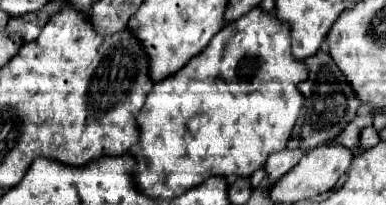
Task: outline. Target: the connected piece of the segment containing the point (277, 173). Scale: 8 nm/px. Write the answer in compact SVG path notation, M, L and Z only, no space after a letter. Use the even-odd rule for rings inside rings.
M283 149L279 153L273 153L269 159L267 159L267 165L265 165L265 171L267 171L267 179L269 181L279 181L285 173L289 173L297 163L299 159L305 155L305 151L299 151L299 149Z

